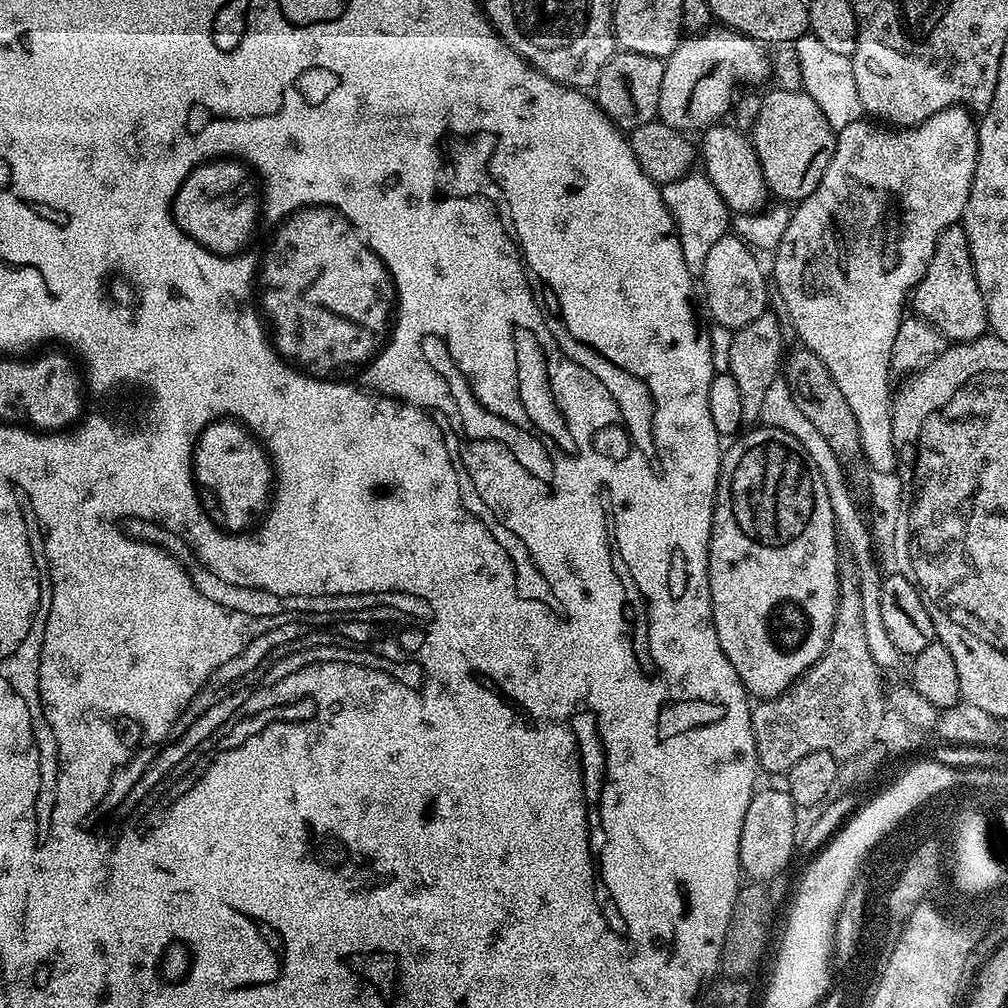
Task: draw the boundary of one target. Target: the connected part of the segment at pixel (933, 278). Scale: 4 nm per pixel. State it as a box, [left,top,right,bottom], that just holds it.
[910,223,989,341]

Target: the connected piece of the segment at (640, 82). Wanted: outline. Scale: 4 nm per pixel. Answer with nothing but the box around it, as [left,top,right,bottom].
[594,50,664,130]

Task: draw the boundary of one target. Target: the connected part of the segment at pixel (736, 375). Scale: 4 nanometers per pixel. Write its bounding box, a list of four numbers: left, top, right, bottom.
[727,312,786,426]

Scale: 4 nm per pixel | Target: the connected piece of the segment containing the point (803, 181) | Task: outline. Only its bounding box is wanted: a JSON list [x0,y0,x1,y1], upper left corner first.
[750,88,837,201]

